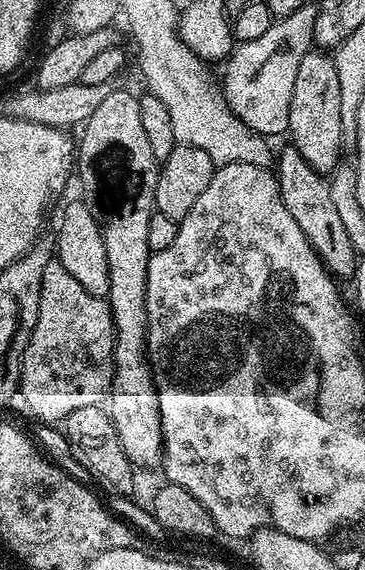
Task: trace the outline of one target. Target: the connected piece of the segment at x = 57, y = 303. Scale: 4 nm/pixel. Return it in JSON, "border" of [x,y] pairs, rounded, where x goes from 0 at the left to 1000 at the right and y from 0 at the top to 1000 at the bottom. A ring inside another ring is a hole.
{"border":[[[142,453],[132,460],[132,467],[121,467],[121,495],[110,502],[110,544],[99,551],[99,572],[82,588],[77,607],[60,623],[60,663],[55,668],[55,702],[71,707],[71,716],[104,737],[118,737],[126,744],[148,744],[178,739],[186,726],[197,726],[197,719],[219,719],[219,712],[263,712],[279,709],[293,700],[301,686],[301,672],[312,661],[312,560],[301,549],[299,532],[282,521],[263,516],[241,516],[241,509],[230,509],[230,502],[219,502],[219,495],[208,495],[208,488],[197,488],[197,481],[186,481],[186,474],[175,474],[175,467],[153,453]]]}

